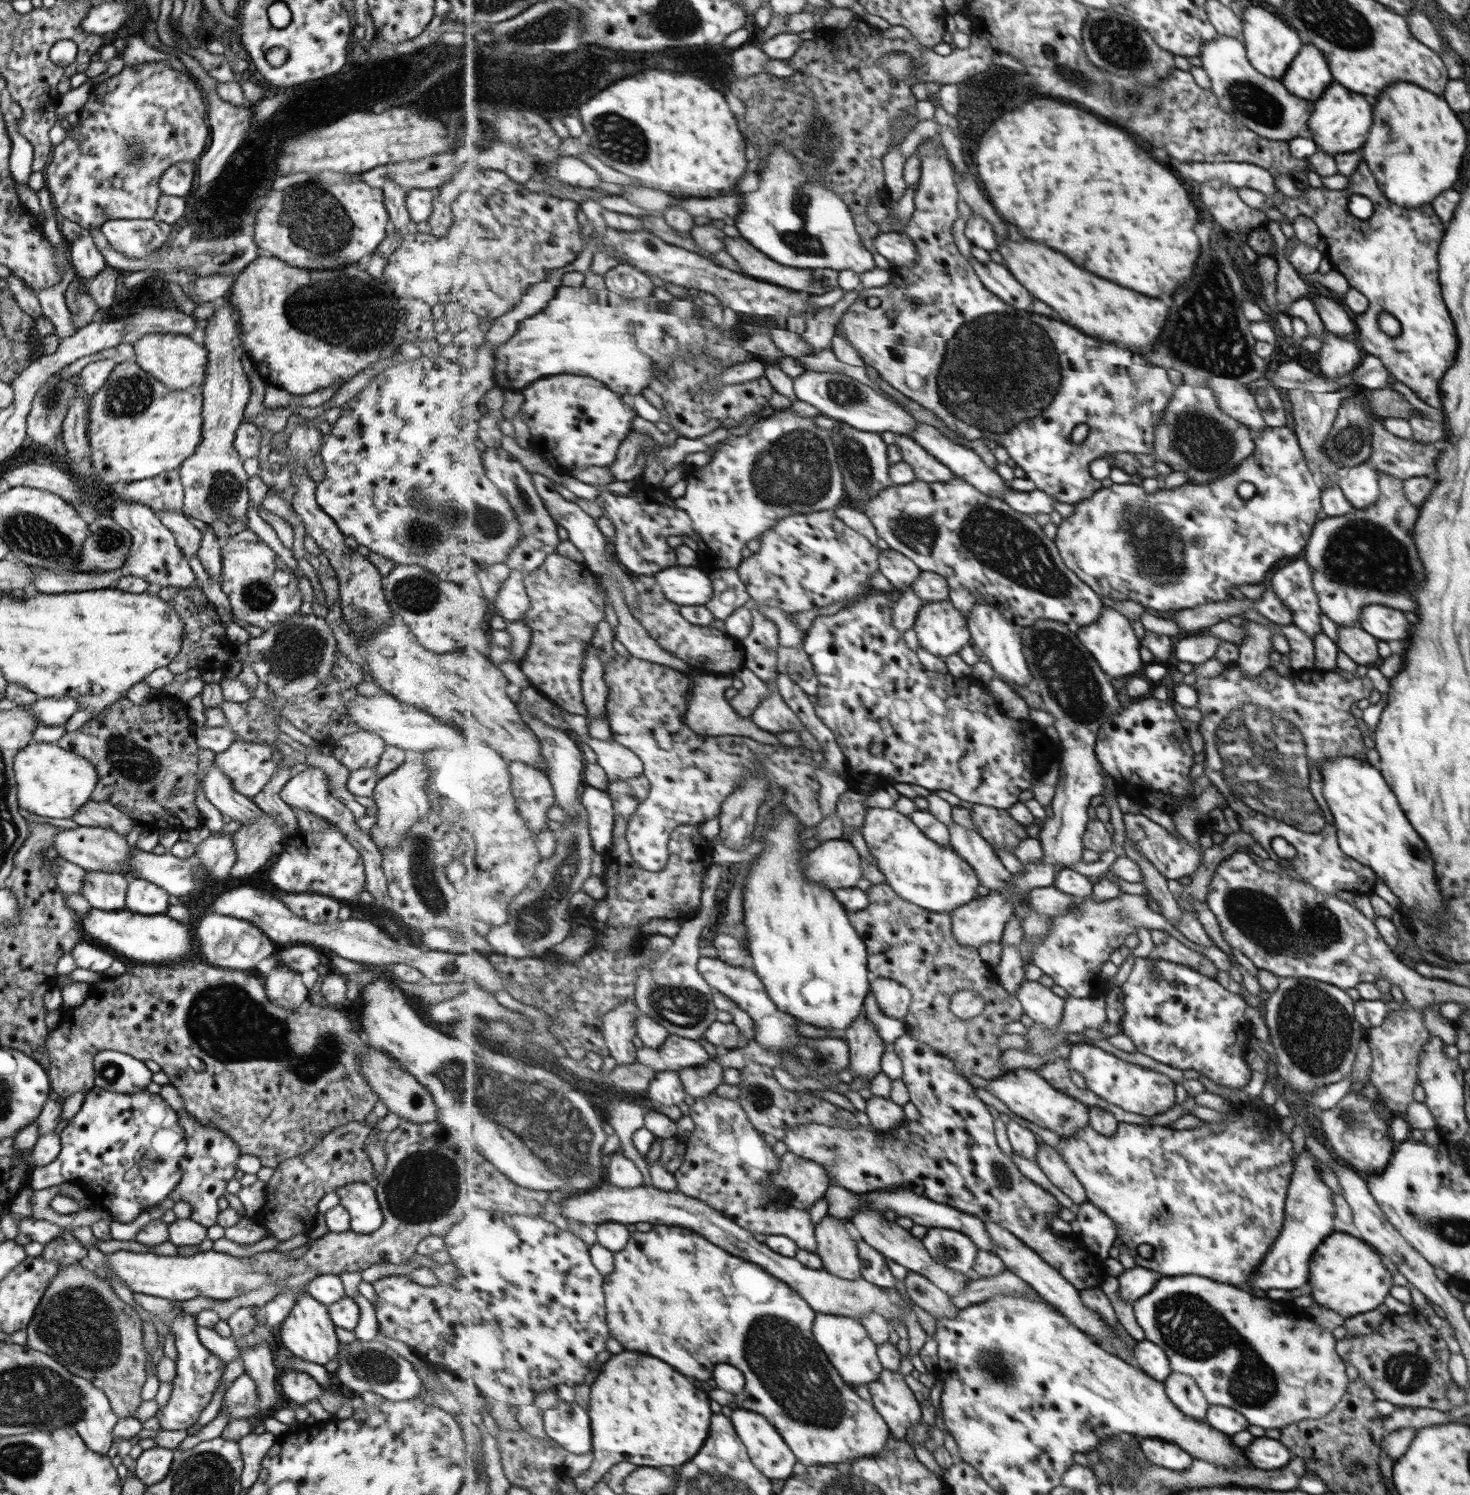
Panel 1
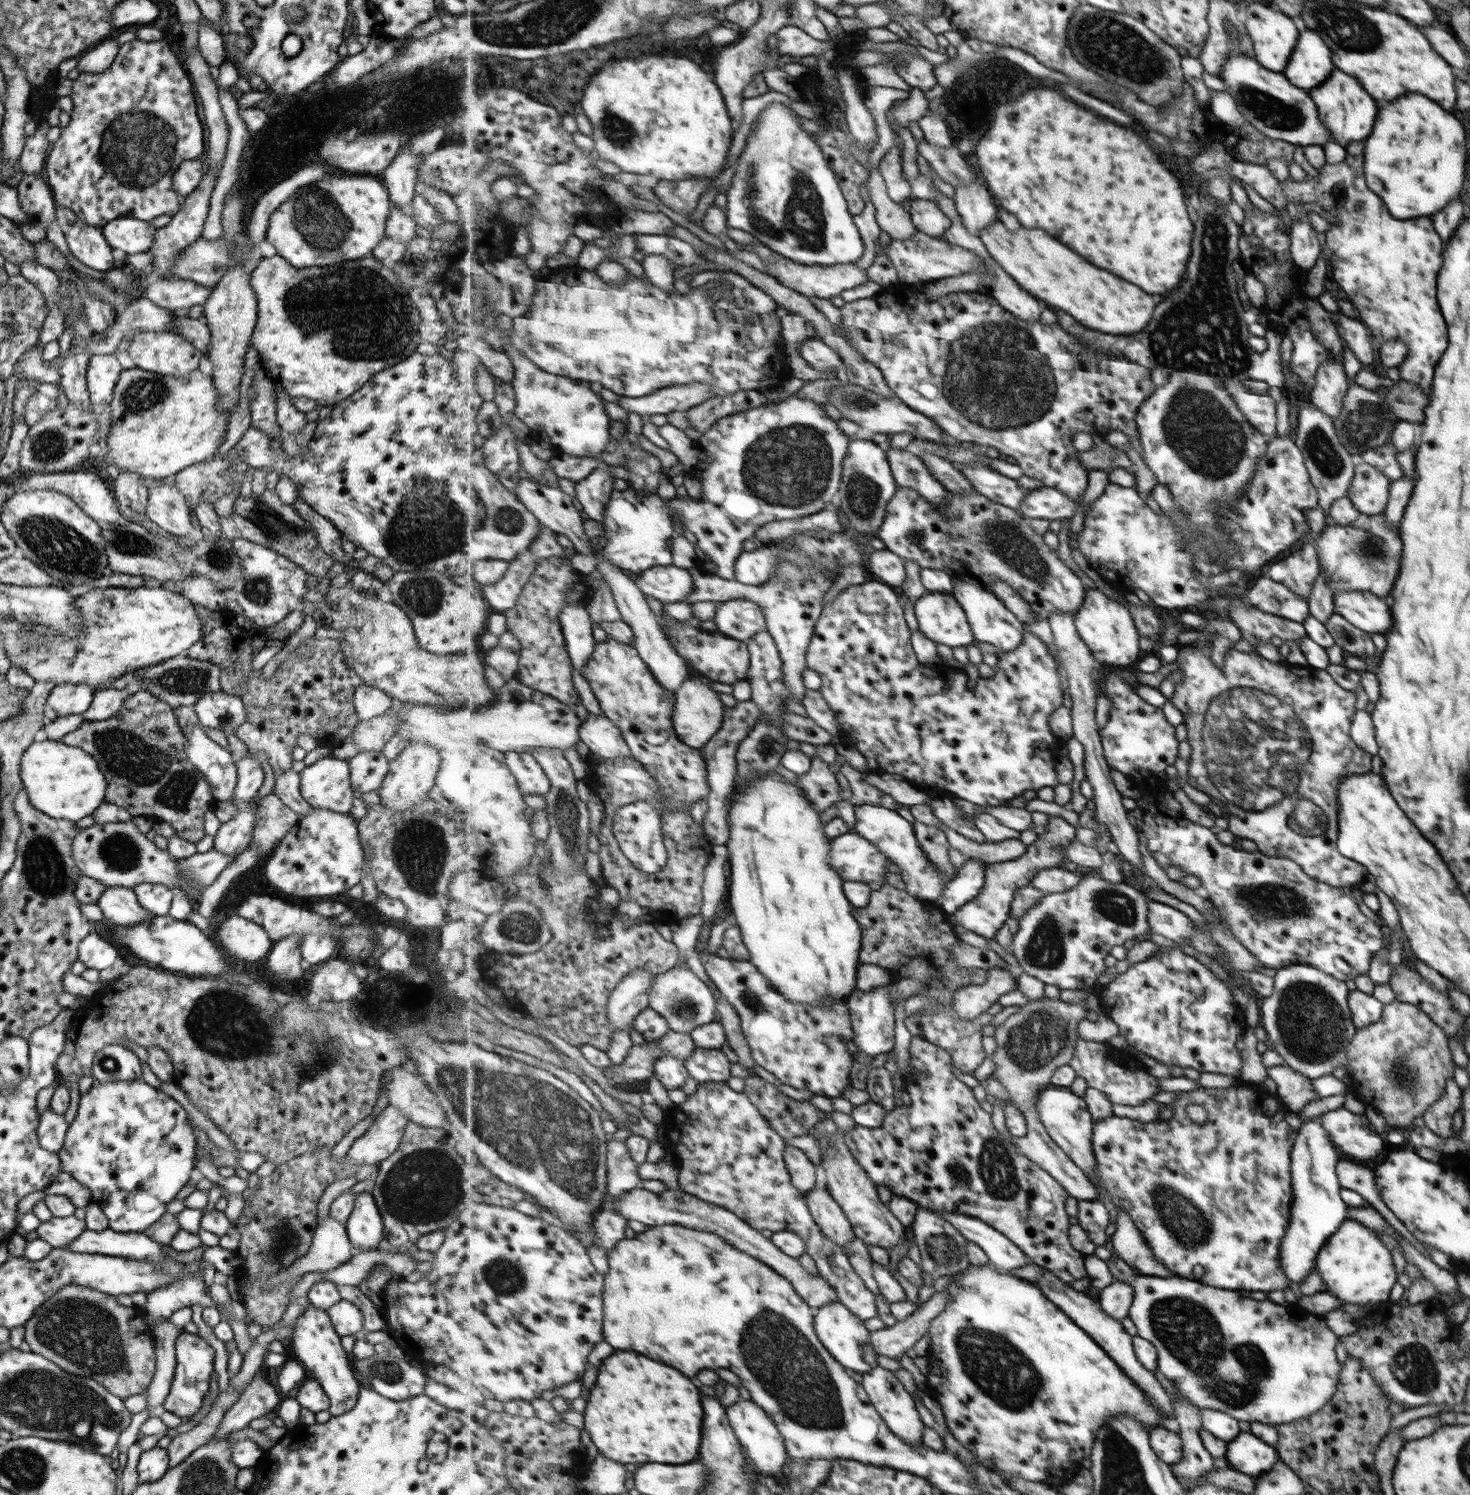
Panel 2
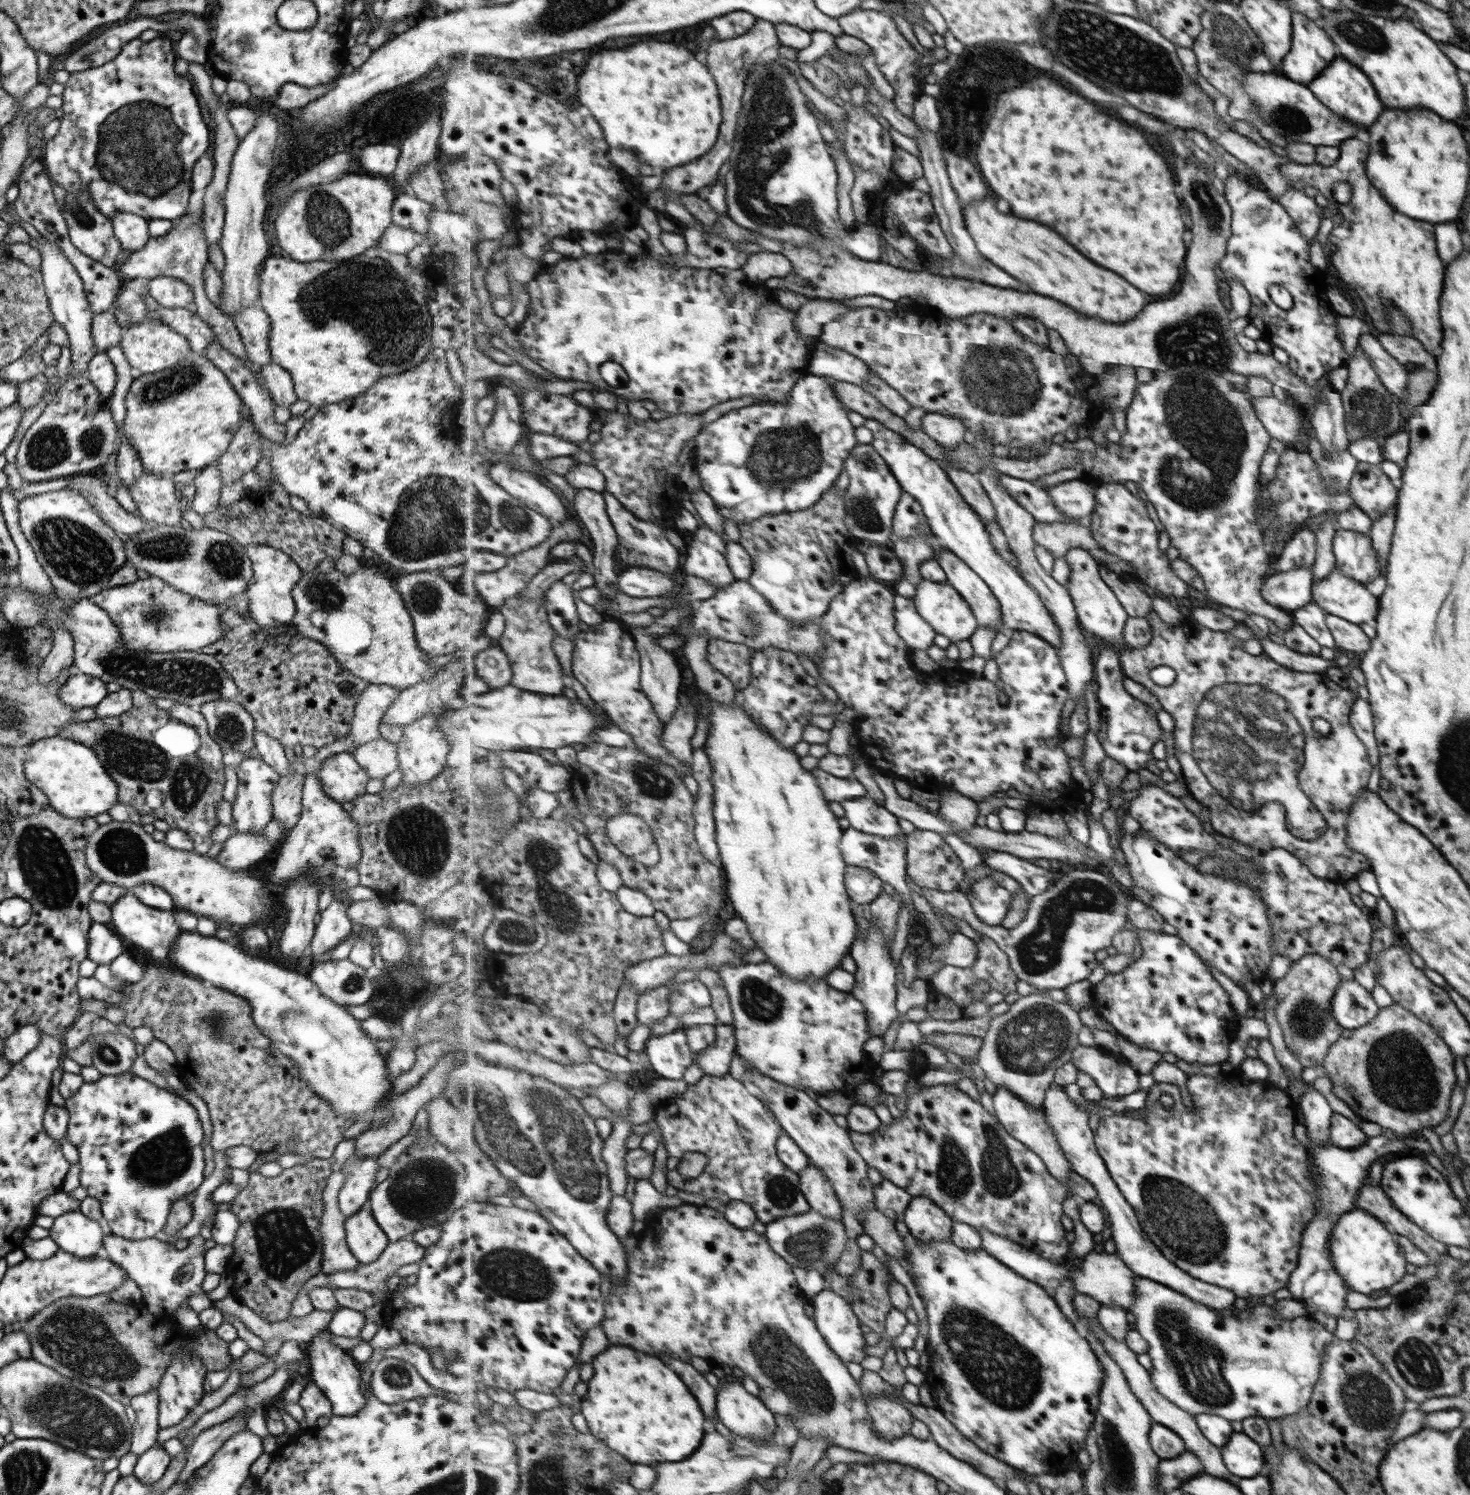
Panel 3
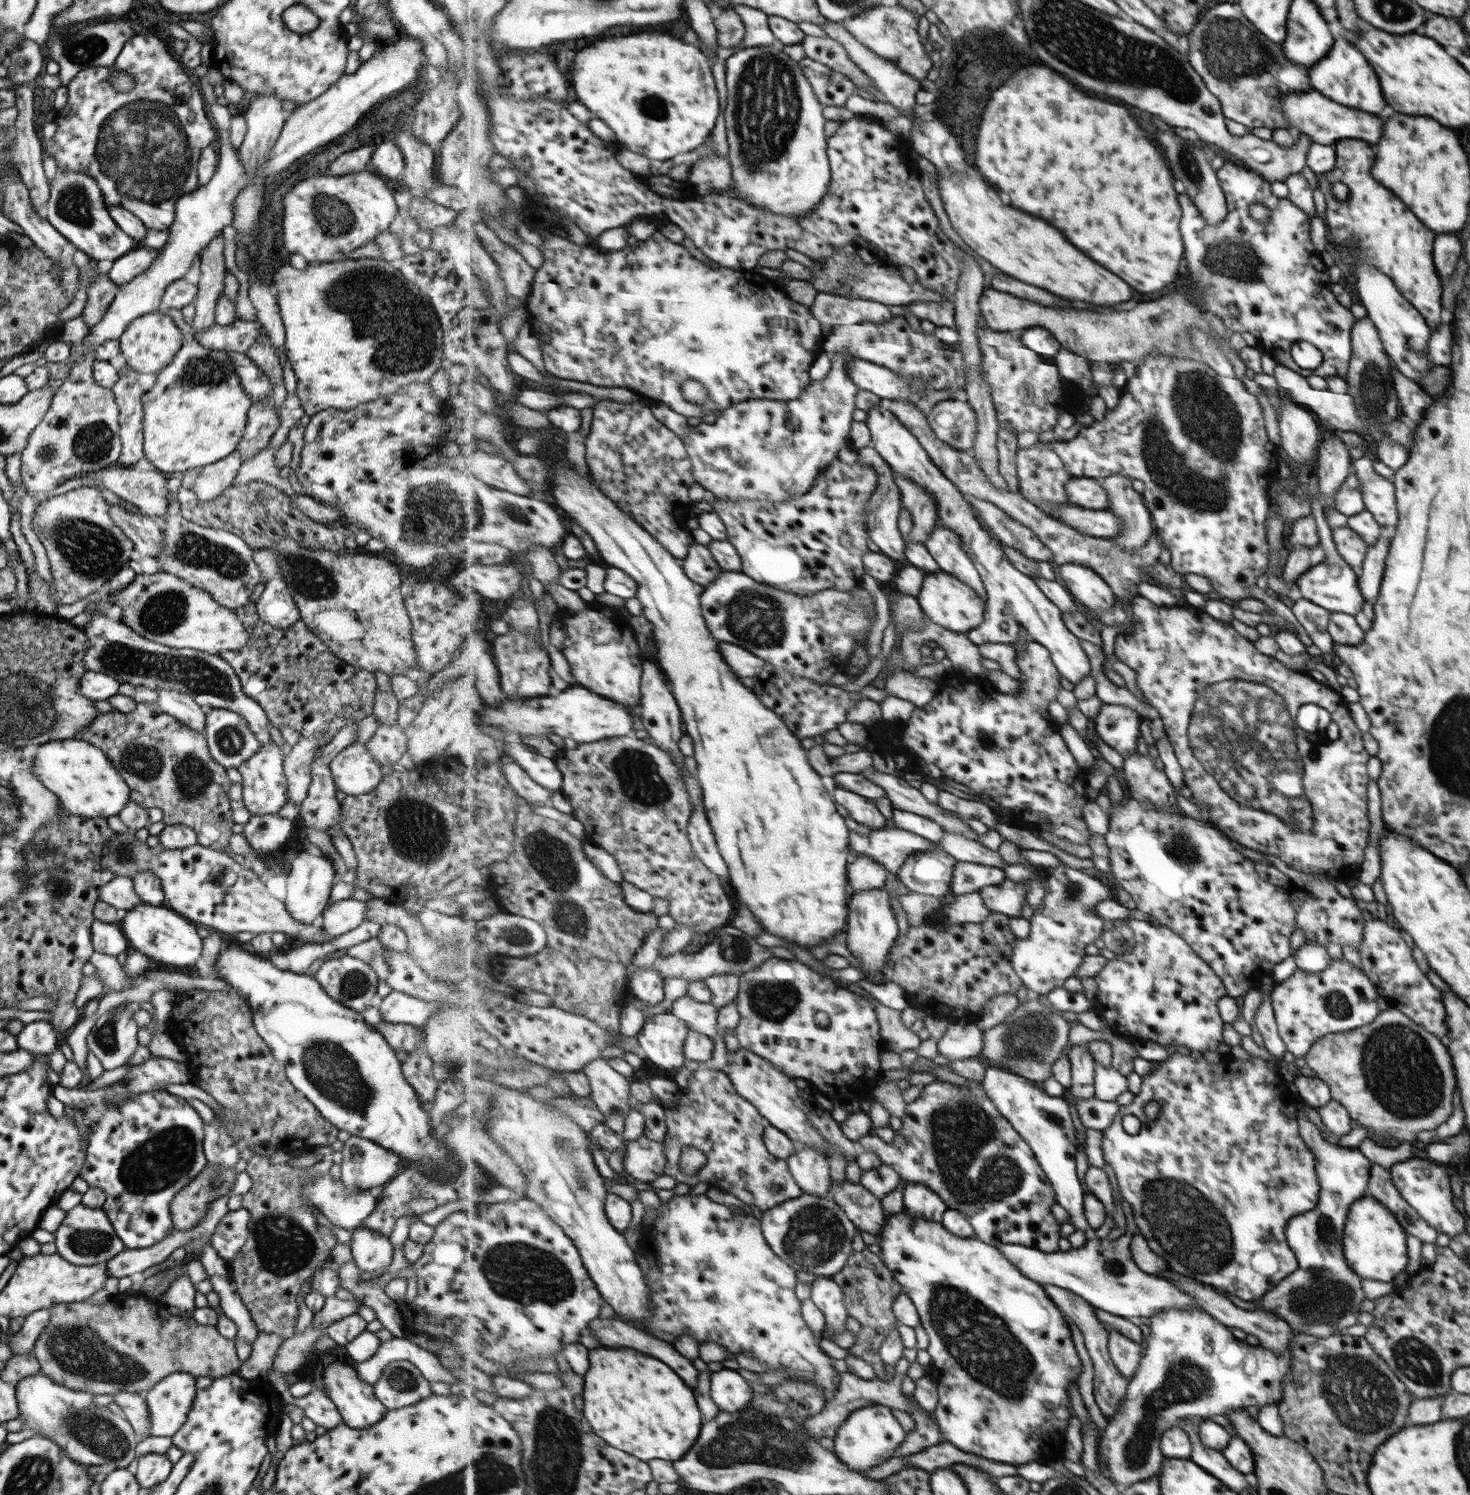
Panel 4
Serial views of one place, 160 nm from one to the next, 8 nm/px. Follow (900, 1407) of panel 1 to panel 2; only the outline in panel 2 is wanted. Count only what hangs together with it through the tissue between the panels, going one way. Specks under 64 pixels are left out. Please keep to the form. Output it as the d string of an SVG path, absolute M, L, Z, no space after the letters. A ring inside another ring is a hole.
M879 1365L871 1372L863 1376L861 1383L868 1392L873 1406L878 1410L888 1427L892 1432L901 1437L903 1441L909 1444L922 1444L924 1440L924 1430L926 1429L919 1410L915 1406L915 1400L912 1393L905 1388L905 1385L900 1381L900 1378L891 1369Z

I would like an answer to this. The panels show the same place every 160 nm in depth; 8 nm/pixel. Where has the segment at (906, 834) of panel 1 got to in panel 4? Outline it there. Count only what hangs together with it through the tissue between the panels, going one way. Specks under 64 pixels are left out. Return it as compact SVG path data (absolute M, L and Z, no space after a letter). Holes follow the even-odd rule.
M835 785L834 799L846 808L850 817L871 829L885 829L885 816L873 803L873 799L861 796L856 792L845 790L842 786Z

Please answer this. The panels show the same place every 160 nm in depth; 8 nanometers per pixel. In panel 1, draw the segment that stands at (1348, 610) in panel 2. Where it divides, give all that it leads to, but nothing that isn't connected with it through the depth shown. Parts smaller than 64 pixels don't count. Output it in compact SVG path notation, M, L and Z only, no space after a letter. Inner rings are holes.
M1380 604L1362 606L1358 624L1373 638L1388 640L1406 640L1412 623L1405 618L1403 611L1387 608Z

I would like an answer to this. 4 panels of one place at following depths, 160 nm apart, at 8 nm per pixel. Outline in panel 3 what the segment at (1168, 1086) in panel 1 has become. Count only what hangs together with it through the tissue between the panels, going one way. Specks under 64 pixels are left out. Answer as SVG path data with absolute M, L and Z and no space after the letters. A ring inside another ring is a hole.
M1080 1044L1073 1053L1072 1061L1080 1072L1086 1072L1095 1079L1097 1086L1104 1092L1104 1098L1117 1100L1117 1098L1129 1096L1131 1092L1137 1092L1139 1089L1139 1074L1129 1066L1127 1060L1119 1056L1109 1056L1096 1046L1083 1046Z

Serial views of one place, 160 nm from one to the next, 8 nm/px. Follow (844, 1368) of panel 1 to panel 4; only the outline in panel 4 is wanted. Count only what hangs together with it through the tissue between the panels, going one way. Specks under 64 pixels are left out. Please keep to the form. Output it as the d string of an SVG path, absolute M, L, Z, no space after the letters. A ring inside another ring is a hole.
M817 1277L812 1282L812 1300L826 1317L825 1338L833 1340L833 1332L847 1330L849 1312L846 1308L844 1289L831 1277Z

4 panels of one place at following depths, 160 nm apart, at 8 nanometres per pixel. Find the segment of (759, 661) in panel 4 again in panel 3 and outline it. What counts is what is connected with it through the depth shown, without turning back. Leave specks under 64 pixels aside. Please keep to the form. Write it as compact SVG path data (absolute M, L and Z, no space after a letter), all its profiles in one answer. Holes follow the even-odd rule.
M712 638L708 642L707 660L727 676L737 690L746 690L753 680L752 658L755 653L749 645Z

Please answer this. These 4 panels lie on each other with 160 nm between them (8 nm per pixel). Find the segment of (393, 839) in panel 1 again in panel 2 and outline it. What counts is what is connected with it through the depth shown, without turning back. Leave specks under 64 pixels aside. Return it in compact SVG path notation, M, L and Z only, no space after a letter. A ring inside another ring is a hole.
M409 743L402 752L390 762L388 769L377 789L380 802L385 807L395 810L413 808L428 796L428 790L433 786L434 778L441 762L441 752L423 743Z

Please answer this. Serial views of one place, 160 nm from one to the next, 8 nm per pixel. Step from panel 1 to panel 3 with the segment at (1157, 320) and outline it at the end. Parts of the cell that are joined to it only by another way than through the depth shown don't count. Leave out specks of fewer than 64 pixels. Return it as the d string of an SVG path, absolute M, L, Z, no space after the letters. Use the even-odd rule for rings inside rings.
M987 198L962 207L967 230L983 257L1029 284L1037 294L1057 298L1087 316L1107 322L1127 322L1151 300L1149 296L1143 296L1143 292L1135 290L1123 276L1119 278L1119 274L1079 254L1079 250L1049 226L1003 214L995 204L995 198Z

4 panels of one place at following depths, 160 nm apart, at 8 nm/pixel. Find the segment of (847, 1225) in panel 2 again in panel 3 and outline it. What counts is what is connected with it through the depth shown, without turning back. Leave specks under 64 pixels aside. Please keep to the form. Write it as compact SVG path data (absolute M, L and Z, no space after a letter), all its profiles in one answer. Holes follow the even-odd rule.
M809 1164L803 1173L799 1173L799 1176L801 1192L807 1198L809 1205L825 1217L843 1220L842 1203L837 1197L833 1183L825 1177L825 1172Z

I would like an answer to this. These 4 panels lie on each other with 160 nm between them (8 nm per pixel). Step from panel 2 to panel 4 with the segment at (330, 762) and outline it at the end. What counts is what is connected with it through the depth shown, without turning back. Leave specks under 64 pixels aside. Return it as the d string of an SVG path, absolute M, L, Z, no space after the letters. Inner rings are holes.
M357 742L341 750L328 764L334 787L346 795L371 792L382 779L379 767L365 749L365 743Z

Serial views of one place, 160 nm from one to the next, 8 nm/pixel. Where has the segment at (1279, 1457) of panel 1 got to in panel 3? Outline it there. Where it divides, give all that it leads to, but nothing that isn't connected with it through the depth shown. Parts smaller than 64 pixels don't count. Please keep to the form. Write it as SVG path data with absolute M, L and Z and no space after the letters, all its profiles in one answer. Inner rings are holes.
M1241 1431L1232 1432L1228 1443L1220 1448L1220 1455L1225 1468L1239 1478L1257 1476L1265 1464L1263 1448Z

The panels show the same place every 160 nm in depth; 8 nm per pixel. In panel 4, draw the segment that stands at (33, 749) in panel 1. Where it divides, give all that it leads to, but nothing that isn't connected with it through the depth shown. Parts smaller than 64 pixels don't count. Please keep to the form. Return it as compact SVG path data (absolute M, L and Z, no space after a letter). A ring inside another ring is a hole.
M66 739L39 745L32 763L33 776L57 798L69 815L87 819L117 815L128 801L129 787L109 763L109 759L83 740Z

